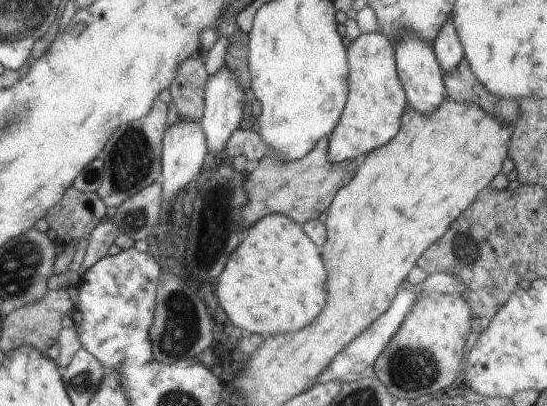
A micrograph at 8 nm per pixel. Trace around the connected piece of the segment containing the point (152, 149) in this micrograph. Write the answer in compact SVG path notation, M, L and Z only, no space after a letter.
M158 97L146 117L134 120L130 124L117 126L110 139L106 141L102 151L104 153L102 185L95 192L110 213L138 191L162 179L162 143L164 132L168 127L167 116L168 105Z

